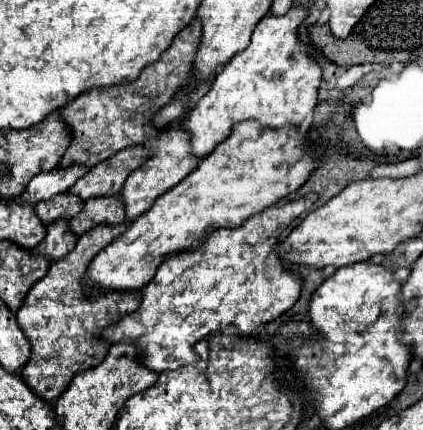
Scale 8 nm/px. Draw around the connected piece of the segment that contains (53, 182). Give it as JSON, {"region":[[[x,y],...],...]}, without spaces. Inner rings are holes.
{"region":[[[60,167],[60,169],[52,169],[48,173],[36,175],[30,181],[30,185],[26,187],[26,191],[22,195],[18,195],[16,199],[36,205],[38,201],[50,199],[62,191],[68,191],[76,183],[78,177],[86,175],[88,169],[90,167]]]}

